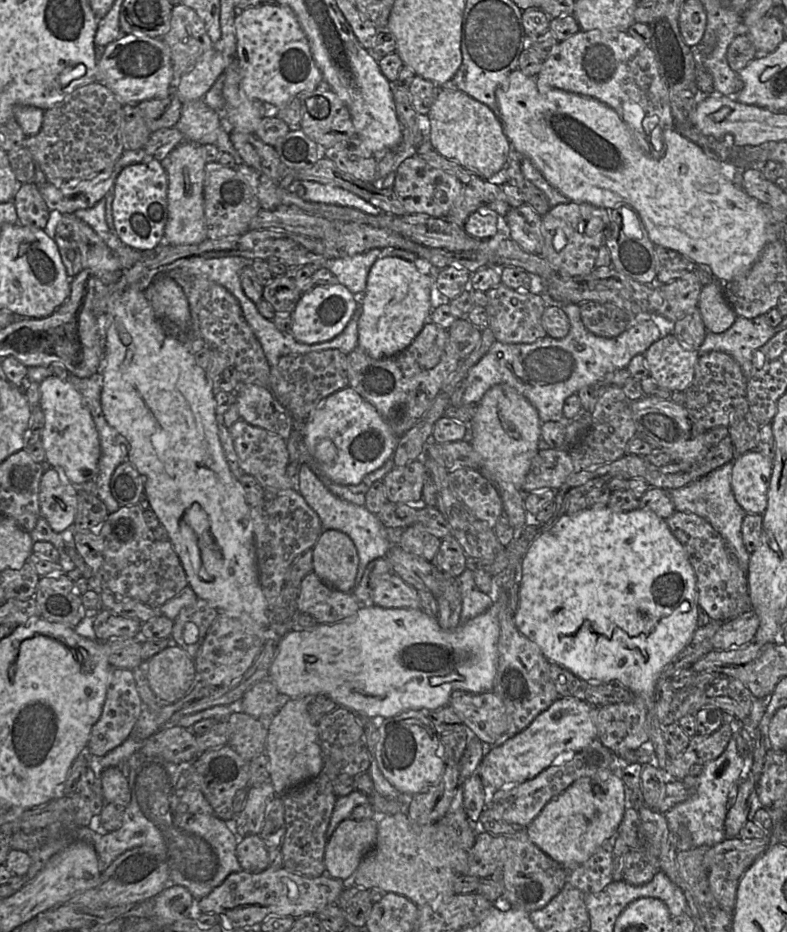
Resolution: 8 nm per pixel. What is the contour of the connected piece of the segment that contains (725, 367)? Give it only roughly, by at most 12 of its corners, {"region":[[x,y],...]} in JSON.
{"region":[[730,355],[699,356],[684,406],[697,427],[728,427],[747,379]]}

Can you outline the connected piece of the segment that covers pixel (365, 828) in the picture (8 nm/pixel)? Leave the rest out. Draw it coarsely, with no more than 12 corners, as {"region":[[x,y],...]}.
{"region":[[343,820],[325,847],[325,872],[350,879],[374,848],[378,821]]}

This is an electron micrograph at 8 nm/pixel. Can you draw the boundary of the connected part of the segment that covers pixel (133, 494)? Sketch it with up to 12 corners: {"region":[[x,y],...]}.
{"region":[[129,462],[117,466],[110,491],[120,506],[138,504],[144,479]]}

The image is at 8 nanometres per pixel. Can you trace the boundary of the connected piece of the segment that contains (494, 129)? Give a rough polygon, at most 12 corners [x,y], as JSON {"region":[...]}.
{"region":[[454,88],[425,117],[443,157],[490,180],[510,159],[500,119]]}

